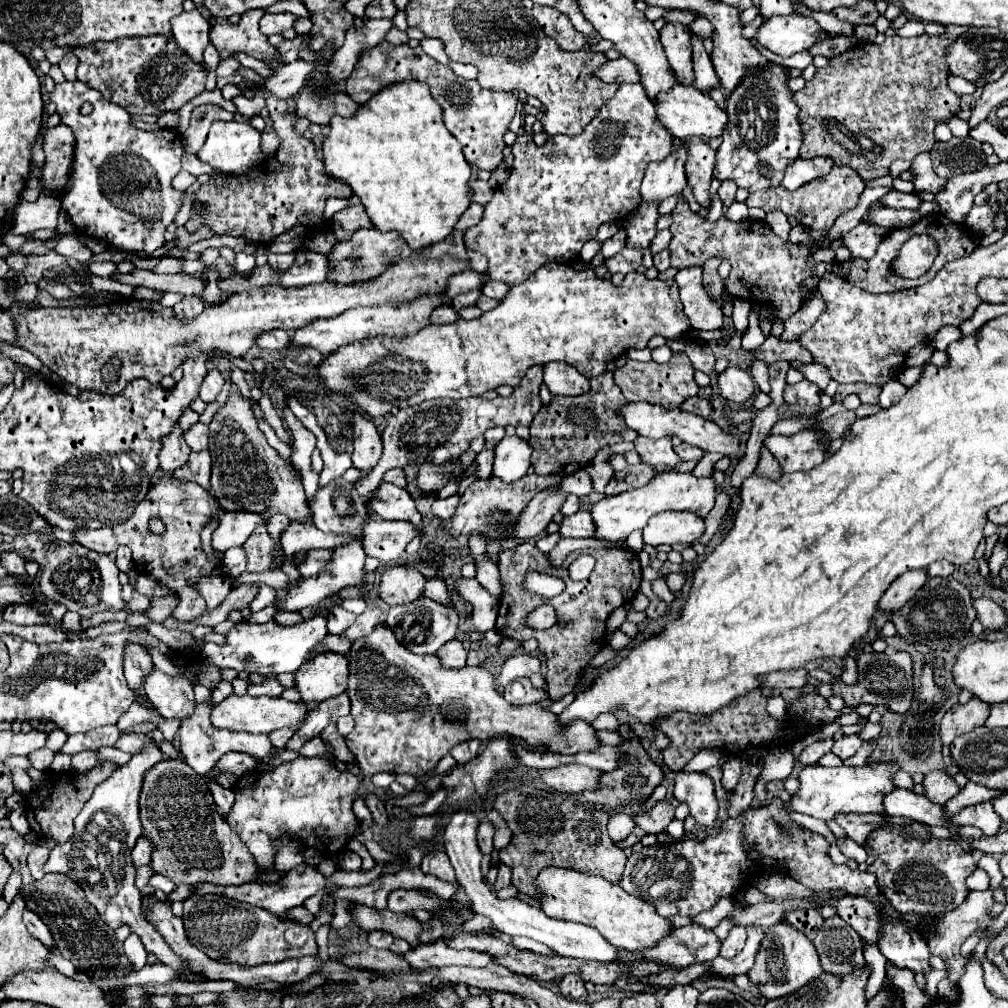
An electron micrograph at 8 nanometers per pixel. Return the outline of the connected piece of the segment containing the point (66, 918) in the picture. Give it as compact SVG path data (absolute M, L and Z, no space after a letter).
M45 874L29 886L21 886L27 908L35 912L51 930L57 950L71 960L77 972L89 978L123 978L131 972L131 962L123 950L123 942L115 940L115 932L99 918L97 910L85 900L83 888L61 874Z

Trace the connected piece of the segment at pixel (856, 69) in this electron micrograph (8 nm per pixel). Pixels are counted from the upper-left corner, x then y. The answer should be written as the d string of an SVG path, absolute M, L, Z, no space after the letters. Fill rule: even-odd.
M947 26L943 36L887 36L883 44L861 42L833 56L825 68L817 68L813 80L793 94L801 110L801 158L831 156L835 164L849 166L865 180L873 180L887 176L893 160L911 162L917 154L929 152L935 142L935 126L959 112L961 96L947 88L945 48L965 30L969 28ZM829 122L837 124L837 132L843 132L843 142L831 136Z

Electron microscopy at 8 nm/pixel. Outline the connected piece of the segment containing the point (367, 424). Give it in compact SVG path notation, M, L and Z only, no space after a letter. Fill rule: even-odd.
M361 414L353 416L353 432L355 432L355 452L353 452L353 466L361 470L361 478L367 478L367 474L375 468L375 464L381 458L381 436L375 428L375 424Z

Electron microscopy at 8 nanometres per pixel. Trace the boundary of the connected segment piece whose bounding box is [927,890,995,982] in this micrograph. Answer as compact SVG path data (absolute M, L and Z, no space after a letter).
M983 890L983 892L971 892L965 900L965 904L961 904L957 910L953 912L947 912L943 916L937 916L935 918L935 924L933 924L933 932L929 932L927 936L927 944L929 944L929 950L931 954L935 956L941 956L945 960L945 966L947 966L947 972L949 972L949 980L951 982L957 982L963 974L965 974L965 964L967 960L963 958L961 954L961 944L975 932L975 930L985 930L993 924L995 918L991 918L987 914L987 910L993 906L993 892L991 890Z

